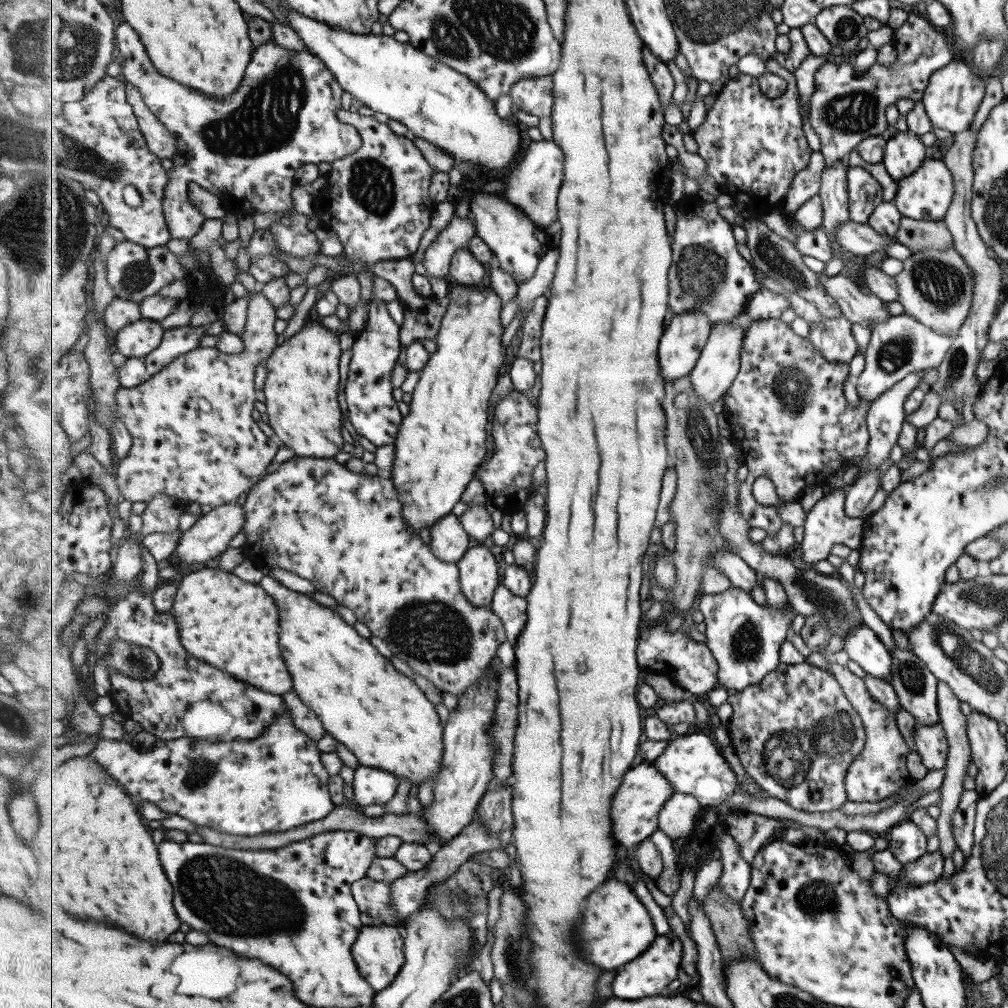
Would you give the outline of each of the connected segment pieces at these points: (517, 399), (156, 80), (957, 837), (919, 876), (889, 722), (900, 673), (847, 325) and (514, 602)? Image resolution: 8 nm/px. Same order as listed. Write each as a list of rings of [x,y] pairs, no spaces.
[[[513,389],[510,395],[505,395],[497,404],[496,411],[494,412],[494,419],[492,420],[492,436],[494,437],[494,453],[489,461],[482,464],[477,472],[486,497],[488,497],[501,512],[515,513],[517,508],[523,508],[521,504],[527,502],[525,500],[519,500],[521,492],[531,492],[531,486],[533,486],[533,470],[546,461],[546,453],[540,435],[538,434],[538,423],[540,417],[538,414],[538,406],[535,401],[530,397],[528,393],[521,392],[520,390]]]
[[[119,21],[117,48],[124,58],[121,65],[121,77],[141,92],[145,104],[165,124],[177,141],[177,154],[172,158],[174,165],[169,171],[169,182],[163,200],[164,215],[168,220],[172,238],[189,240],[201,230],[205,222],[206,215],[196,207],[189,196],[191,185],[197,184],[220,196],[225,208],[233,207],[239,210],[243,208],[243,214],[259,212],[286,214],[269,227],[280,249],[302,259],[322,255],[319,254],[321,241],[317,240],[315,232],[309,232],[307,228],[309,217],[301,214],[294,205],[292,194],[294,187],[298,184],[296,170],[309,163],[331,163],[355,154],[364,141],[356,126],[341,122],[337,116],[344,89],[325,62],[309,50],[293,52],[281,46],[279,42],[270,40],[267,44],[255,48],[252,61],[237,93],[223,100],[217,100],[215,97],[199,93],[199,90],[161,74],[153,64],[140,34],[127,22]]]
[[[965,789],[961,792],[957,808],[953,811],[952,819],[950,820],[951,836],[964,856],[970,853],[970,848],[973,844],[974,807],[980,797],[975,789]]]
[[[939,851],[922,854],[913,862],[908,862],[902,865],[904,876],[901,881],[911,883],[912,885],[920,885],[928,882],[933,882],[941,874],[943,866],[943,858]]]
[[[827,663],[826,670],[841,686],[851,708],[857,712],[863,723],[865,742],[857,758],[849,765],[843,784],[847,800],[851,802],[877,802],[891,796],[896,790],[907,786],[912,778],[906,767],[906,754],[910,751],[906,740],[896,727],[893,712],[885,710],[865,688],[861,678],[852,674],[847,667],[837,663]]]
[[[896,645],[890,650],[890,684],[898,698],[900,707],[913,716],[914,722],[923,726],[934,725],[939,721],[936,706],[937,679],[926,669],[926,665],[917,658],[912,651],[898,648]]]
[[[841,314],[819,317],[819,322],[809,323],[809,342],[827,362],[848,363],[857,349],[851,336],[851,323]]]
[[[501,582],[494,594],[491,608],[504,622],[508,640],[515,644],[527,624],[528,600],[526,597],[513,594],[511,589]]]

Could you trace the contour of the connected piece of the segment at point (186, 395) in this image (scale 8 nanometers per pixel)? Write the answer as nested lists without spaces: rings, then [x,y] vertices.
[[[258,289],[247,309],[248,321],[241,336],[244,351],[225,354],[199,347],[176,358],[143,384],[135,388],[119,387],[116,394],[119,414],[132,437],[132,447],[114,473],[125,505],[137,502],[149,504],[159,493],[175,497],[183,504],[192,502],[214,508],[231,504],[241,494],[248,494],[259,482],[259,476],[275,462],[281,448],[253,418],[257,402],[257,369],[278,347],[275,309],[276,306]]]

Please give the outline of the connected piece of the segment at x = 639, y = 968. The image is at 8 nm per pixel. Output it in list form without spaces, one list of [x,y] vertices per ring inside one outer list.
[[[668,933],[659,935],[656,942],[648,949],[646,953],[637,958],[637,962],[629,962],[629,966],[621,968],[613,990],[617,998],[629,998],[629,1000],[639,1000],[645,996],[659,996],[665,992],[665,988],[679,978],[681,962],[684,958],[684,943],[674,934]]]

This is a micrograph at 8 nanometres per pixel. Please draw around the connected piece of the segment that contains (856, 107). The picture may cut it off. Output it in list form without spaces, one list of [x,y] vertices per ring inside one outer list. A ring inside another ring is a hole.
[[[919,14],[906,15],[905,23],[893,30],[890,44],[896,50],[897,56],[896,61],[887,67],[875,62],[865,72],[859,73],[849,64],[835,64],[830,59],[815,71],[815,86],[809,96],[808,117],[812,131],[820,140],[819,151],[828,167],[845,158],[864,138],[880,135],[886,129],[884,112],[887,106],[895,104],[901,98],[920,101],[931,74],[953,60],[952,45],[939,32],[935,32],[933,26]]]

